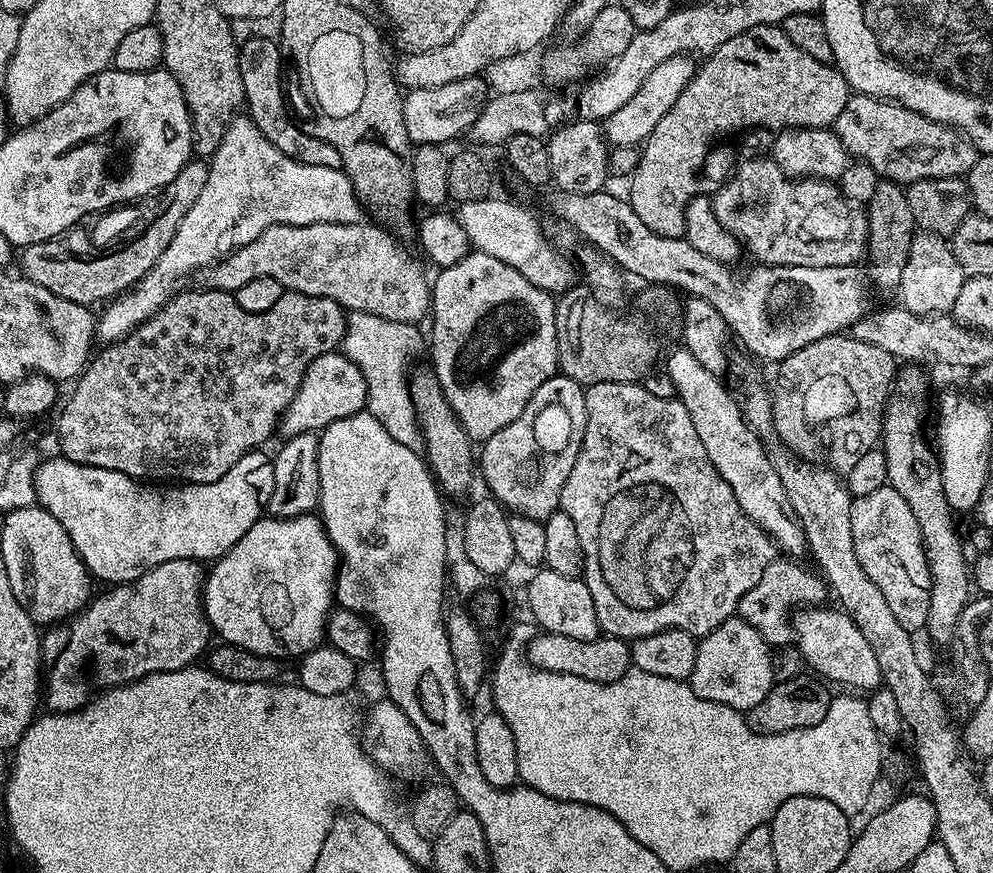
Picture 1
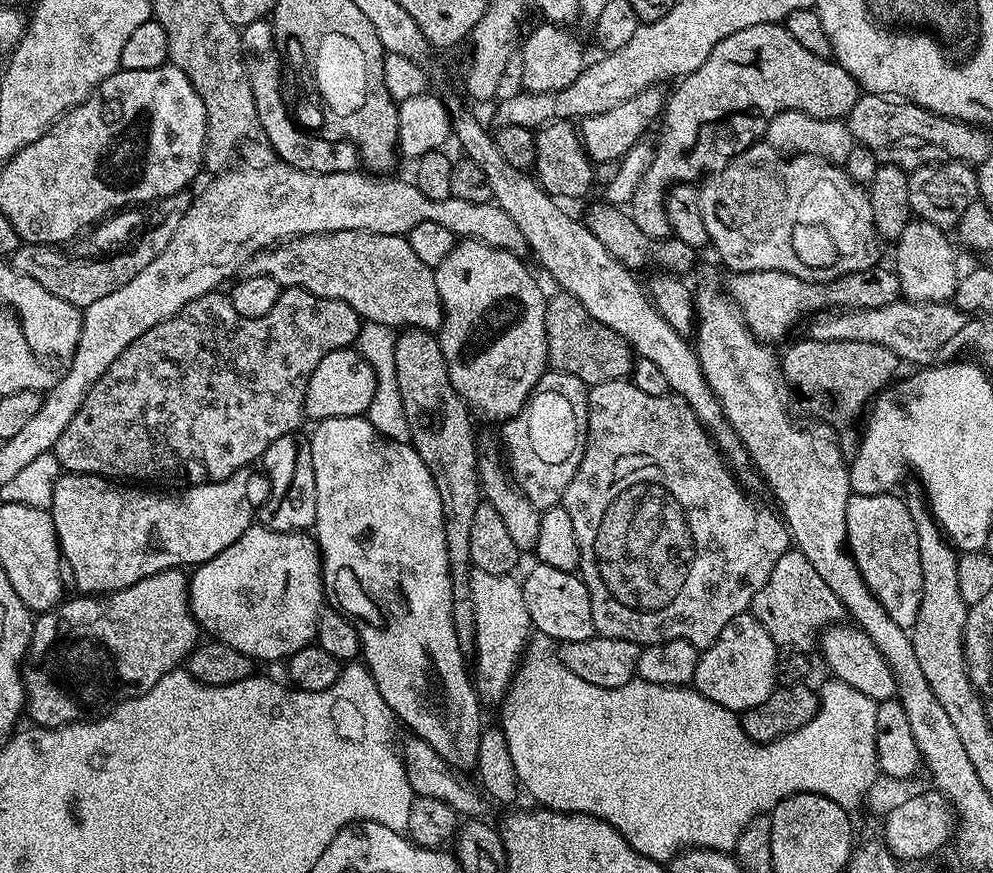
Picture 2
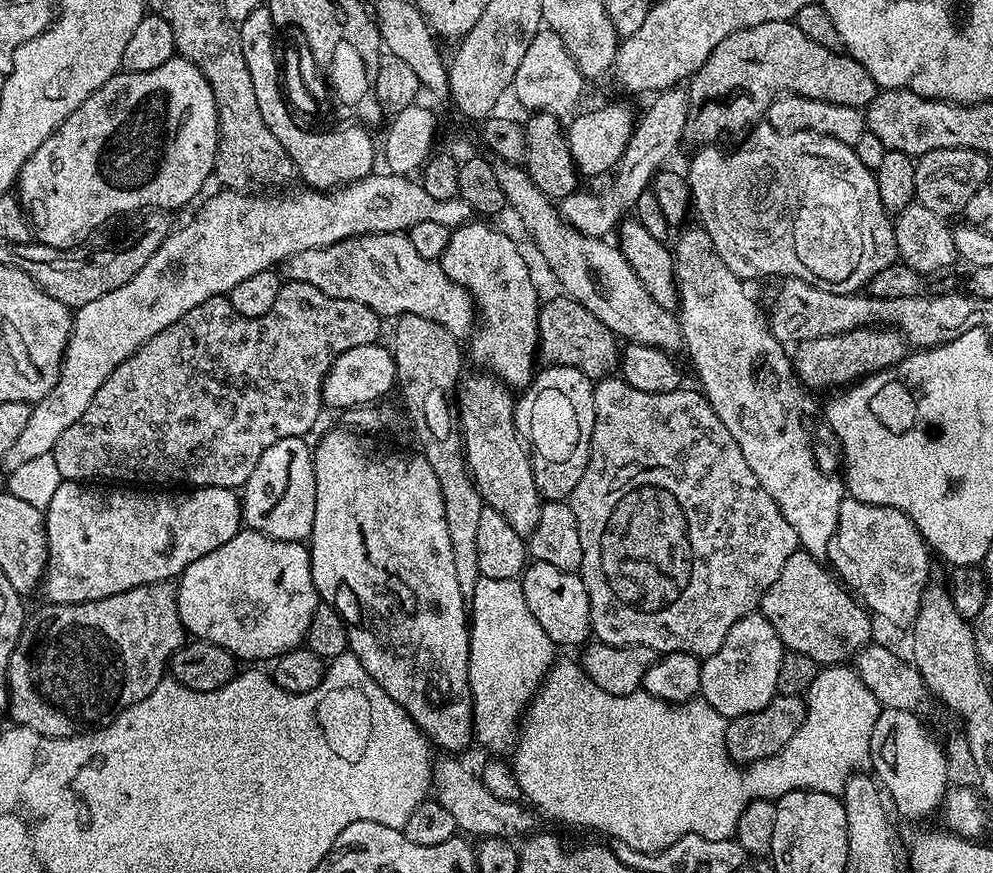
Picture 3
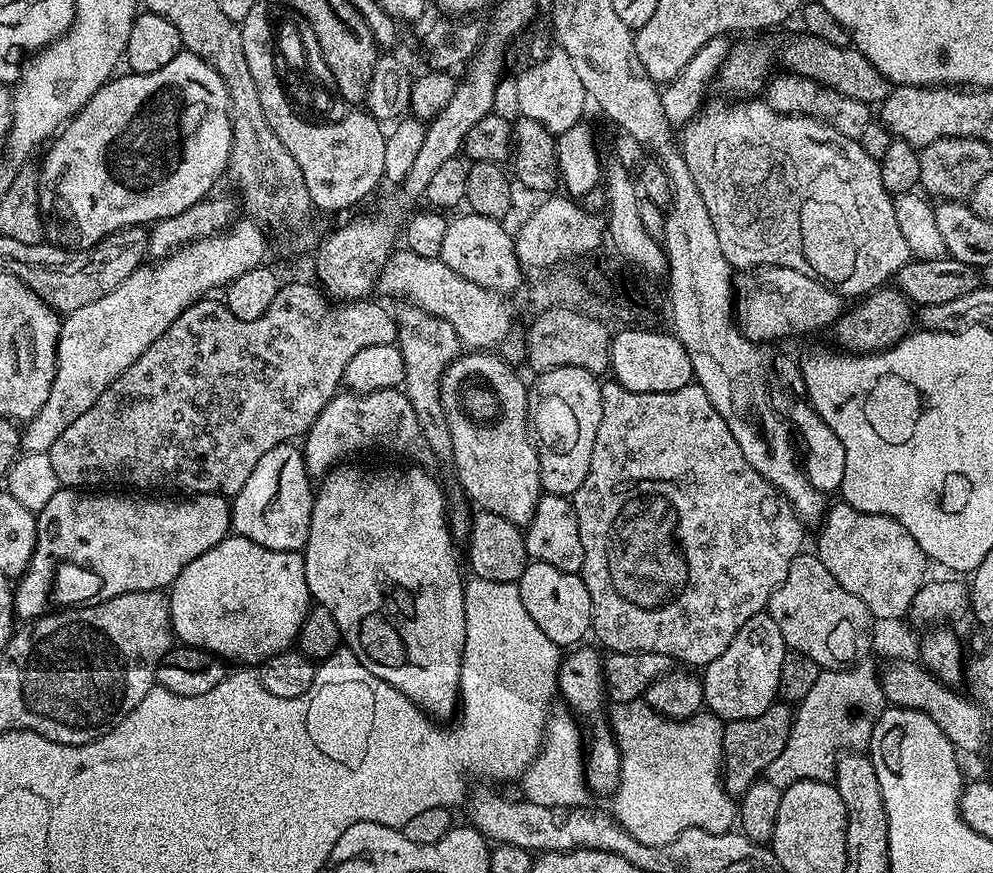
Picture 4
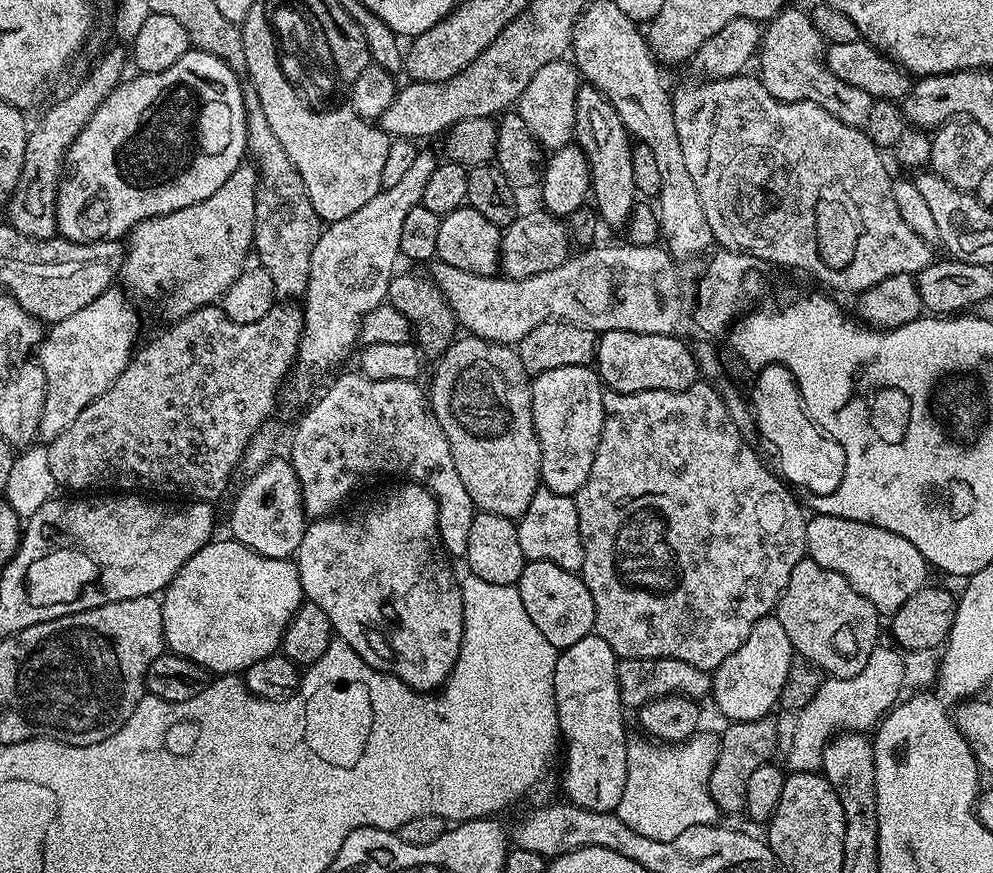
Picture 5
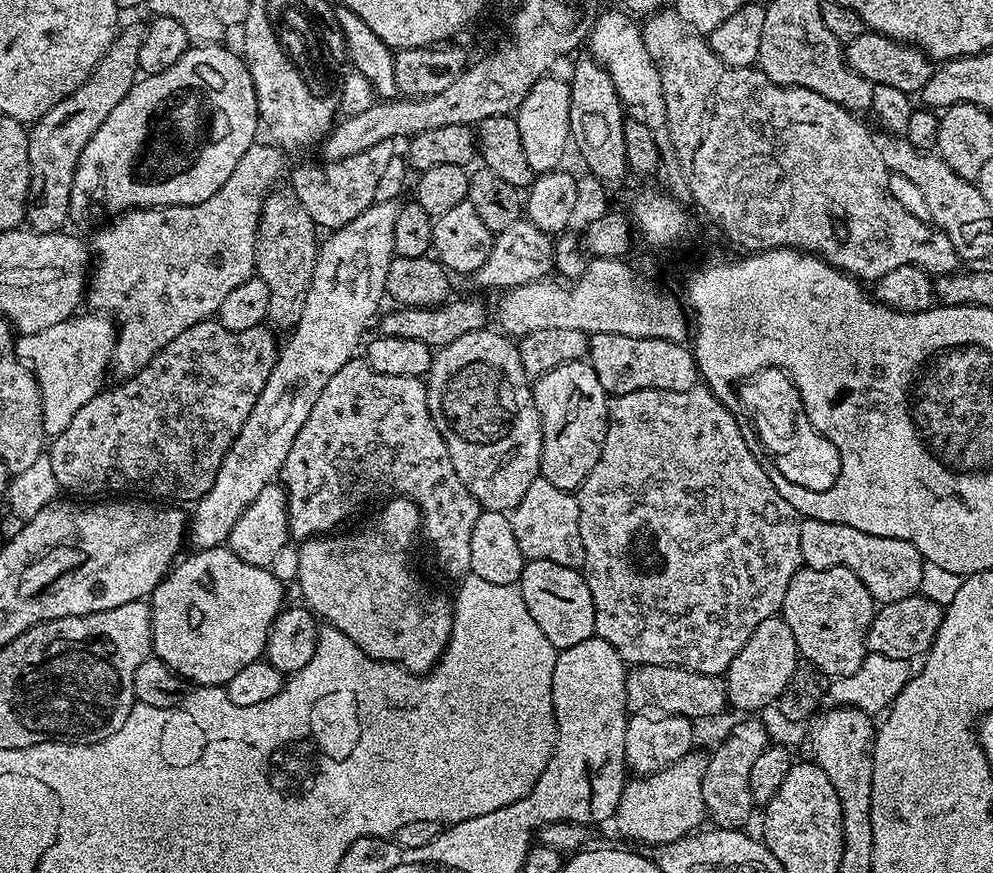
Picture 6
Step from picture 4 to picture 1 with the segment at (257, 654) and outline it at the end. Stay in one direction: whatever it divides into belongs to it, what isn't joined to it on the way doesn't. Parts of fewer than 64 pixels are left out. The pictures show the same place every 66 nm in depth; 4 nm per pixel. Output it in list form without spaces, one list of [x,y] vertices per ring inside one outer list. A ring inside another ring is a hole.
[[[309,514],[306,516],[285,516],[283,518],[261,518],[258,522],[254,522],[254,526],[250,526],[250,530],[246,530],[246,534],[242,534],[242,538],[238,538],[238,542],[225,556],[221,556],[219,560],[209,567],[212,569],[207,569],[202,599],[204,602],[204,614],[208,618],[211,631],[215,635],[217,632],[220,635],[219,639],[223,643],[233,644],[242,650],[250,650],[254,654],[277,658],[285,658],[284,656],[299,658],[304,656],[310,650],[321,647],[325,643],[324,628],[328,624],[328,613],[334,607],[337,567],[338,557],[336,548],[330,542],[330,538],[324,529],[324,522],[320,519],[319,515]]]

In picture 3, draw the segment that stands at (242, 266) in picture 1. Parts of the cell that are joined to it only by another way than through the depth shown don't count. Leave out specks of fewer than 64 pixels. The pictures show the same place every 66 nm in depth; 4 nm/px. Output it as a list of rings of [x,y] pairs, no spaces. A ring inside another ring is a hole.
[[[374,232],[366,236],[352,236],[318,250],[302,250],[287,261],[286,267],[291,279],[310,282],[310,286],[322,290],[322,294],[330,294],[334,298],[362,302],[362,306],[368,306],[382,318],[418,314],[422,318],[430,318],[430,322],[438,322],[438,326],[446,326],[458,338],[467,337],[473,331],[472,323],[478,320],[478,309],[471,294],[448,277],[439,260],[422,258],[422,254],[414,250],[414,242],[410,242],[408,235],[402,232]]]

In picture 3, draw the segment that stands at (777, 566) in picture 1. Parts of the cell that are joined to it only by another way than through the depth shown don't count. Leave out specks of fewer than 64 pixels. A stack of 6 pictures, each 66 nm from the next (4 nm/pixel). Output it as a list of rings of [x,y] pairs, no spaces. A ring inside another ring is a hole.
[[[803,550],[786,558],[782,574],[760,599],[758,611],[774,626],[787,651],[806,654],[817,666],[843,665],[873,639],[868,610],[817,557]]]

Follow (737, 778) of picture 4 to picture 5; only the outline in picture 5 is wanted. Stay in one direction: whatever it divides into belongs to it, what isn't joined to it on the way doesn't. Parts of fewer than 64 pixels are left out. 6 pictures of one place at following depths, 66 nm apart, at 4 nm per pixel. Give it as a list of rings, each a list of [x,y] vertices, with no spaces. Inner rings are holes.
[[[772,718],[763,720],[737,720],[727,725],[724,733],[719,733],[720,749],[714,770],[710,770],[710,798],[714,798],[717,809],[724,812],[744,812],[746,786],[758,766],[769,763],[776,752],[776,724]]]

